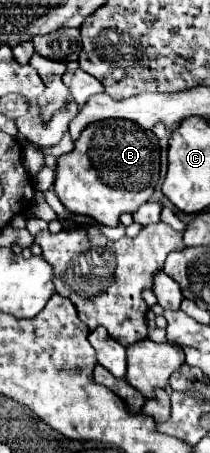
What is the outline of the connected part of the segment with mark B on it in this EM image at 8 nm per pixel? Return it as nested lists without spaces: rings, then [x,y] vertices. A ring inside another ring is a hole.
[[[108,119],[86,127],[74,151],[58,157],[54,189],[62,205],[76,215],[86,215],[102,225],[116,227],[122,213],[134,213],[146,203],[160,177],[160,145],[152,131],[142,131],[136,123]]]

